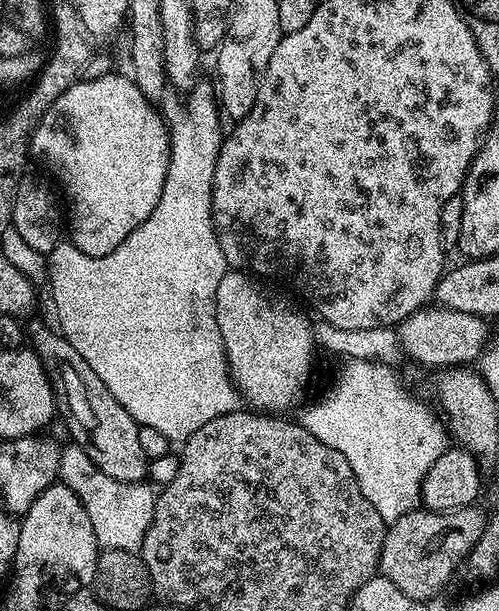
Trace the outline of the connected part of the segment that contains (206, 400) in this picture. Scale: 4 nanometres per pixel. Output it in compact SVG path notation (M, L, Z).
M203 79L196 80L186 94L187 106L180 113L175 113L169 117L169 136L171 139L171 162L167 164L167 174L165 175L165 187L161 187L161 199L157 199L157 207L153 207L153 215L117 247L117 251L109 251L109 255L94 257L85 255L76 245L72 245L70 240L64 239L59 242L57 247L47 257L47 276L46 284L51 284L51 301L55 304L55 317L59 320L57 324L58 332L63 334L63 338L73 347L77 347L77 352L81 354L81 359L93 367L93 372L101 378L101 383L109 387L109 392L139 426L153 427L161 431L173 443L182 443L187 438L192 437L197 430L205 427L211 419L217 419L226 413L236 412L241 405L241 394L235 388L235 383L227 372L227 348L221 339L221 327L217 327L217 286L221 279L229 271L229 266L225 255L221 251L221 243L215 234L215 224L211 218L211 196L213 195L213 171L219 158L219 146L223 143L225 136L224 130L219 130L219 117L221 118L221 106L217 100L217 89L214 84L211 85Z

